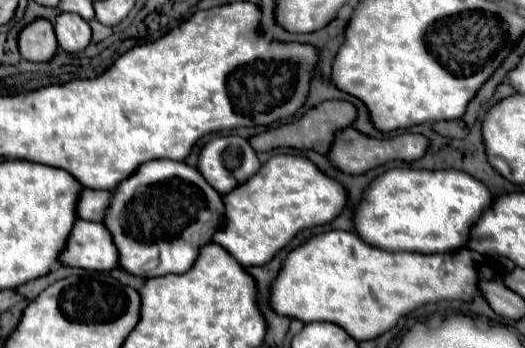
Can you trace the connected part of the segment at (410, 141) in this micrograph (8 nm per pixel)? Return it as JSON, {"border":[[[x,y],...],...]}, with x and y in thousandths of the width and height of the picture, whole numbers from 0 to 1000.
{"border":[[[663,365],[663,371],[651,371],[640,382],[640,405],[636,405],[625,451],[648,491],[686,503],[686,497],[697,497],[720,474],[739,468],[739,463],[796,463],[796,457],[804,457],[804,445],[811,445],[815,417],[819,417],[819,405],[800,382],[770,382],[750,399],[728,405],[728,399],[693,388],[674,365]]]}

